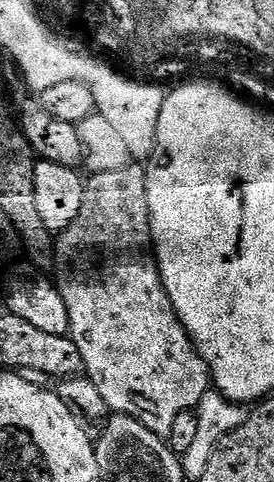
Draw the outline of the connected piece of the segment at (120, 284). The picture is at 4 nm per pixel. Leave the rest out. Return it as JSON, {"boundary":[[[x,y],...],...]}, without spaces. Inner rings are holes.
{"boundary":[[[131,164],[124,168],[116,168],[112,172],[90,174],[85,179],[84,200],[80,200],[80,212],[76,212],[76,220],[72,220],[72,224],[68,224],[68,228],[57,235],[52,274],[56,279],[60,296],[64,300],[64,308],[68,308],[68,324],[70,325],[68,337],[74,341],[76,348],[80,348],[80,360],[85,377],[90,378],[92,384],[96,384],[100,396],[104,396],[107,411],[114,414],[127,414],[129,418],[135,418],[140,424],[144,424],[148,432],[168,436],[172,432],[172,423],[175,422],[176,416],[180,416],[180,412],[194,410],[204,395],[212,389],[212,379],[208,364],[198,355],[194,341],[180,324],[176,316],[176,308],[172,308],[172,300],[168,300],[168,292],[164,288],[158,271],[158,259],[154,257],[154,239],[150,237],[146,171],[141,165]]]}

